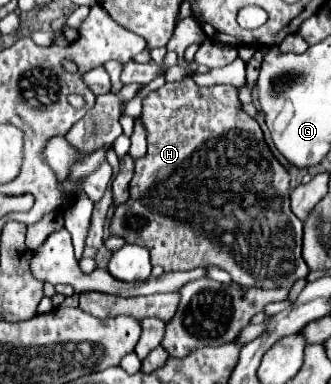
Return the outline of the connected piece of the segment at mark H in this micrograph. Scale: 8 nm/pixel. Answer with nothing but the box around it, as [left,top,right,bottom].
[111,77,309,289]

